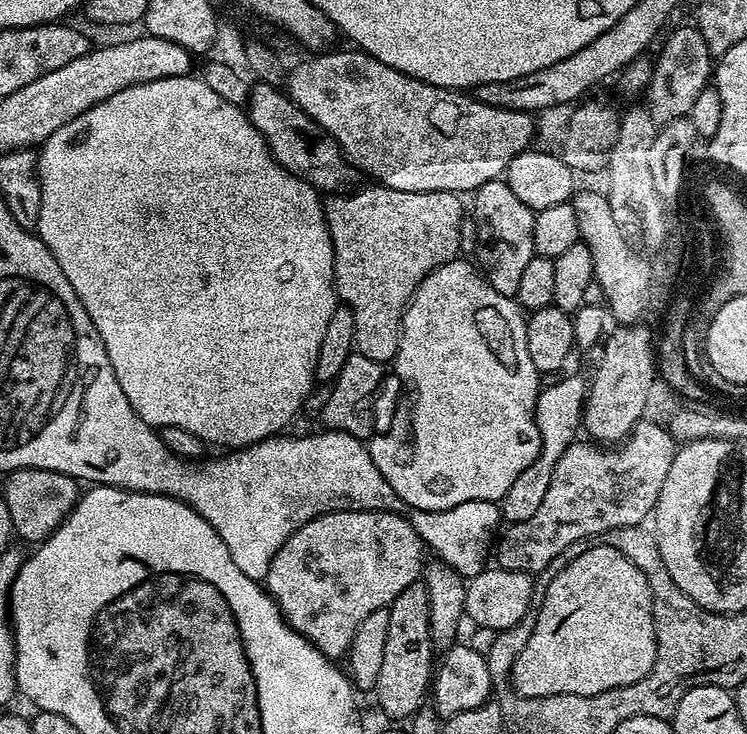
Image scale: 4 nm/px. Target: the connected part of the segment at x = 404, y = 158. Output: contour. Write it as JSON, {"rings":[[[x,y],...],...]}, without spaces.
{"rings":[[[325,50],[319,54],[309,55],[309,60],[304,60],[296,69],[289,71],[286,76],[286,95],[290,97],[297,106],[307,116],[314,118],[324,127],[337,142],[340,143],[340,149],[348,158],[348,163],[353,169],[365,172],[375,183],[384,185],[385,188],[394,190],[414,190],[415,192],[455,192],[457,194],[475,193],[476,189],[483,186],[488,180],[499,180],[504,175],[504,171],[514,162],[518,154],[529,151],[532,135],[536,132],[536,124],[533,113],[519,112],[510,108],[499,108],[490,106],[486,102],[476,99],[475,95],[465,94],[460,90],[450,88],[439,88],[433,84],[427,84],[421,80],[410,78],[390,66],[386,62],[378,62],[378,58],[367,56],[366,53],[359,50],[352,52],[336,52],[337,50]]]}

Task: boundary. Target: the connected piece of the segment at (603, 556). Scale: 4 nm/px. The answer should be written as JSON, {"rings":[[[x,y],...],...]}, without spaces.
{"rings":[[[599,542],[593,543],[586,550],[586,554],[578,554],[578,558],[574,558],[565,568],[558,570],[558,574],[554,574],[550,586],[543,589],[542,595],[544,595],[544,601],[541,602],[540,608],[538,604],[535,609],[534,634],[530,634],[526,646],[522,646],[522,654],[518,654],[510,673],[512,686],[518,695],[578,694],[579,696],[593,696],[594,694],[602,694],[606,690],[614,690],[618,686],[630,686],[634,682],[646,678],[646,674],[650,674],[656,661],[656,620],[652,617],[652,595],[650,594],[650,586],[646,582],[646,574],[642,574],[642,570],[638,570],[638,566],[634,566],[634,562],[630,562],[630,558],[626,558],[626,554],[614,550],[614,546],[606,546]]]}

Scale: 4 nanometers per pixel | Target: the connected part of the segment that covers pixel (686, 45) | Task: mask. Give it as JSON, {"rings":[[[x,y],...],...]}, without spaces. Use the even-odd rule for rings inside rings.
{"rings":[[[688,24],[674,29],[672,33],[669,31],[663,37],[664,45],[663,40],[659,45],[660,53],[654,56],[652,77],[646,89],[646,107],[657,126],[669,124],[683,116],[687,117],[698,99],[698,94],[702,94],[702,90],[709,87],[714,76],[712,52],[707,48],[706,40],[698,28]]]}

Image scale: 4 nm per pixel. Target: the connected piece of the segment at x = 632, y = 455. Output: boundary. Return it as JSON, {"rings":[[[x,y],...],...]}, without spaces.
{"rings":[[[645,418],[615,446],[587,443],[577,442],[564,451],[554,466],[550,490],[546,490],[537,512],[526,522],[511,525],[509,532],[499,537],[494,552],[499,567],[538,574],[550,566],[566,546],[591,541],[606,530],[643,525],[647,521],[644,519],[653,515],[678,447],[667,427]]]}

